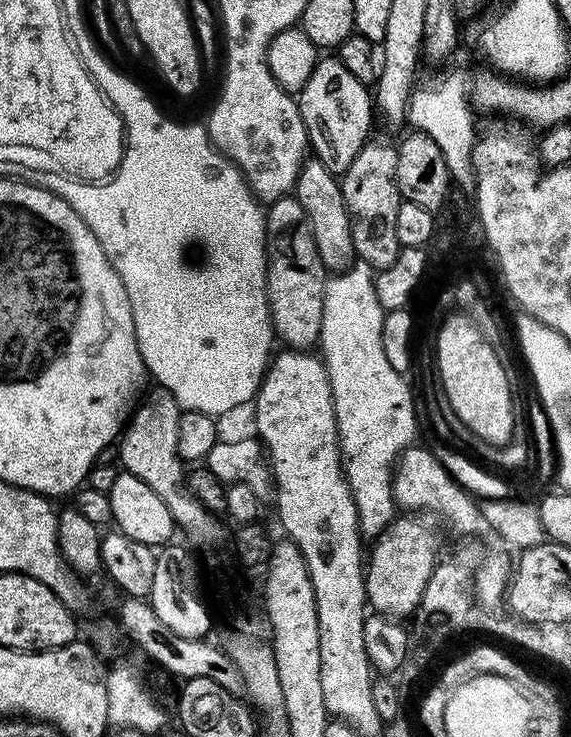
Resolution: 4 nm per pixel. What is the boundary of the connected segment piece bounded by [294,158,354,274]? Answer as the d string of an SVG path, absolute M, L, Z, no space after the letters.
M305 159L294 189L294 195L298 198L298 202L302 202L302 207L305 208L306 214L310 218L314 230L314 242L318 246L318 254L324 259L325 269L329 273L336 274L349 267L354 260L352 250L354 238L350 230L350 214L346 210L346 198L342 198L342 186L337 173L326 170L326 166L322 166L322 162L318 159Z

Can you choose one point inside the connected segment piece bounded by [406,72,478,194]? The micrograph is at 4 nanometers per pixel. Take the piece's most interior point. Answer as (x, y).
(443, 109)

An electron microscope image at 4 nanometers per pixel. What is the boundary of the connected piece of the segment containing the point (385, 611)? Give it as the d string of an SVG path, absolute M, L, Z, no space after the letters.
M400 514L375 537L367 568L364 573L366 604L373 613L389 618L404 618L419 609L422 594L426 594L426 582L436 569L436 532L427 524L427 519L416 514Z

